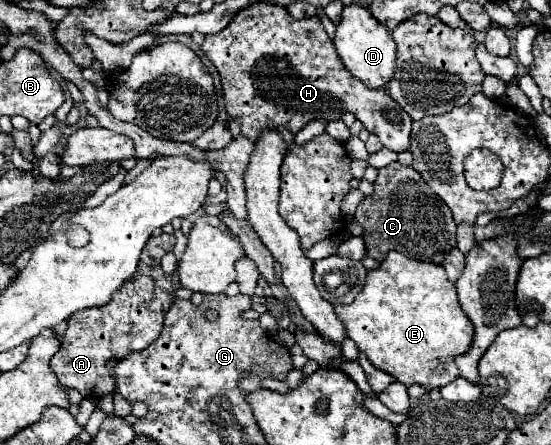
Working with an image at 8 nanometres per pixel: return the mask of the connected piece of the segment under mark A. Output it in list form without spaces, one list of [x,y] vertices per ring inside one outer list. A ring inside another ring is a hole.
[[[173,234],[151,236],[145,244],[135,276],[113,294],[111,302],[101,308],[89,308],[69,318],[69,328],[61,340],[61,350],[51,358],[51,368],[59,382],[67,388],[77,388],[81,396],[105,396],[115,392],[115,384],[107,374],[107,360],[111,356],[127,356],[133,350],[147,348],[163,328],[163,316],[173,304],[173,290],[179,288],[177,276],[167,278],[161,270],[161,258],[175,246]]]

